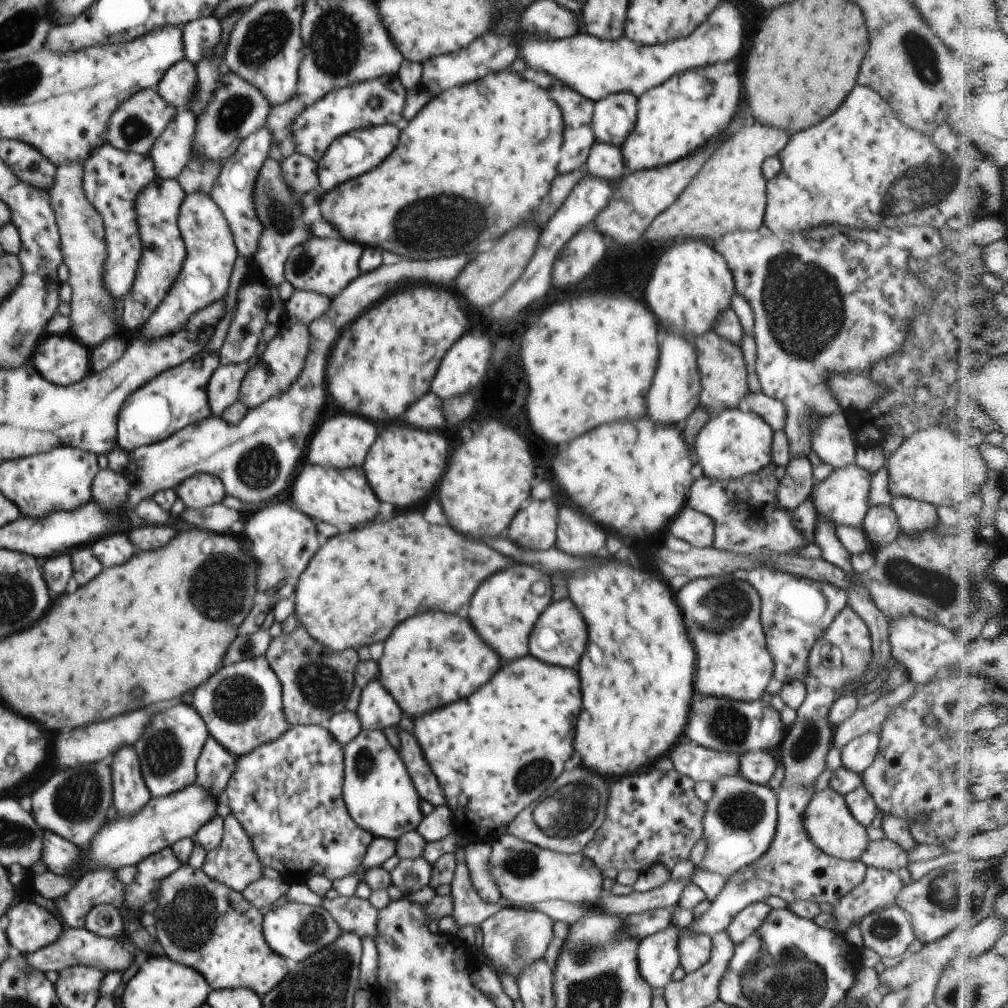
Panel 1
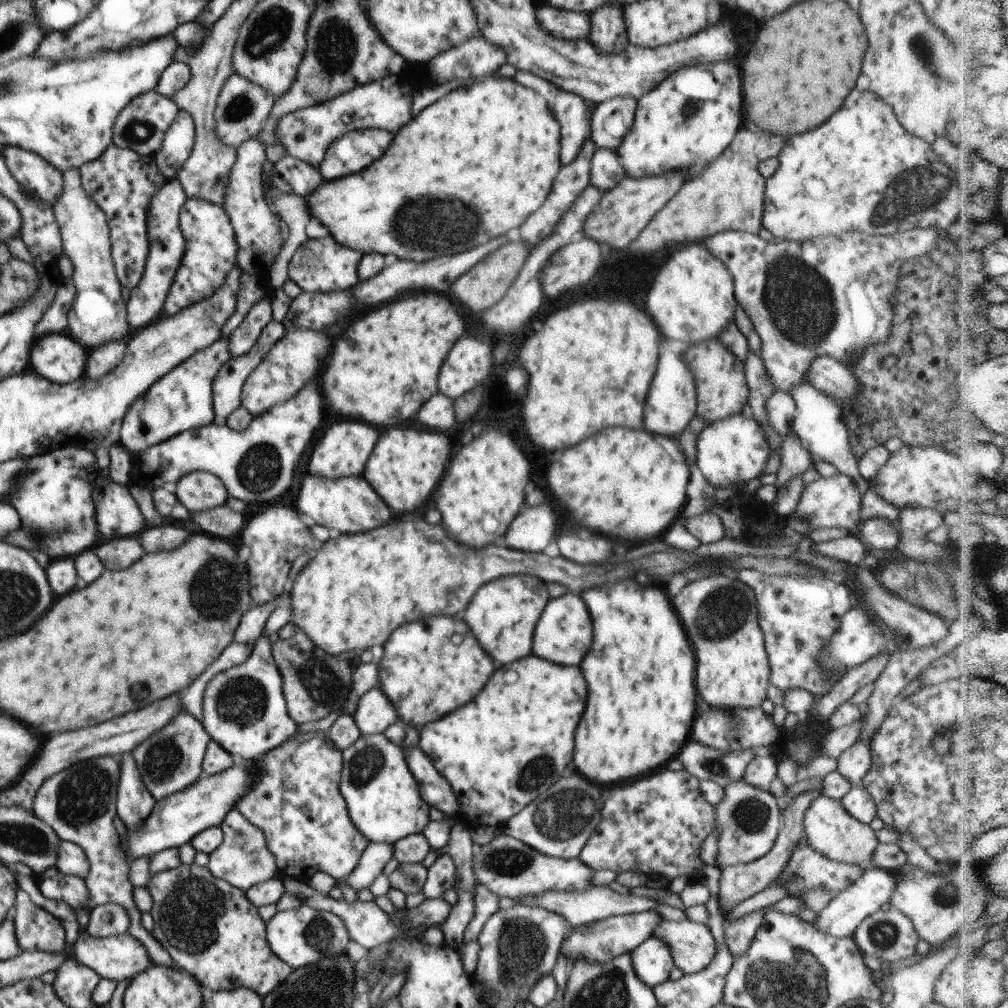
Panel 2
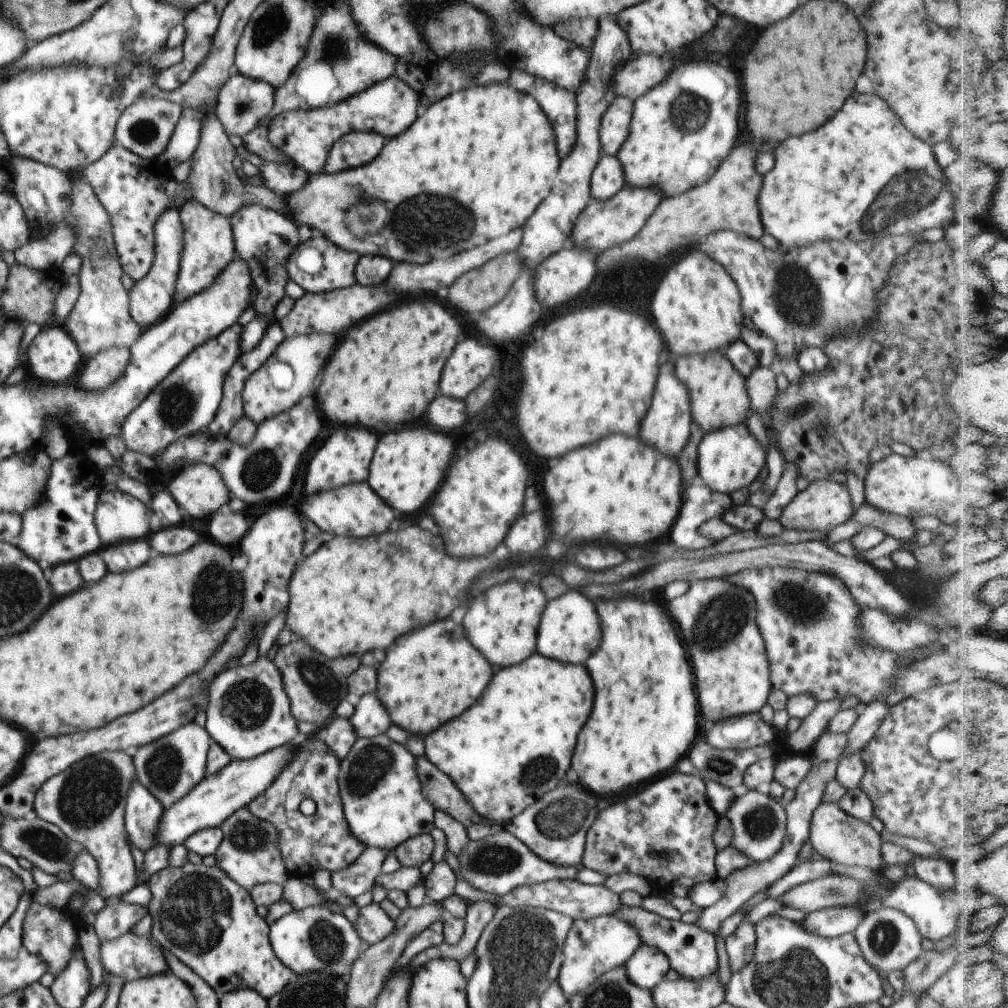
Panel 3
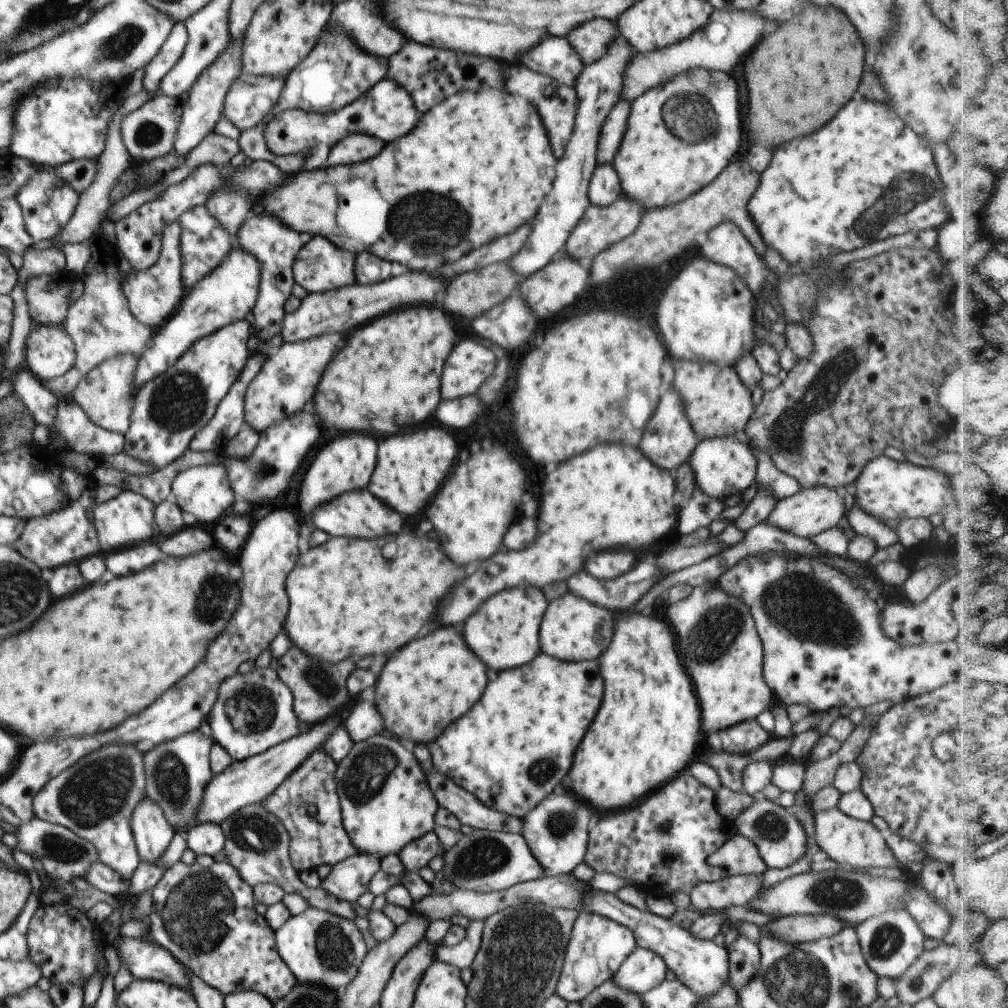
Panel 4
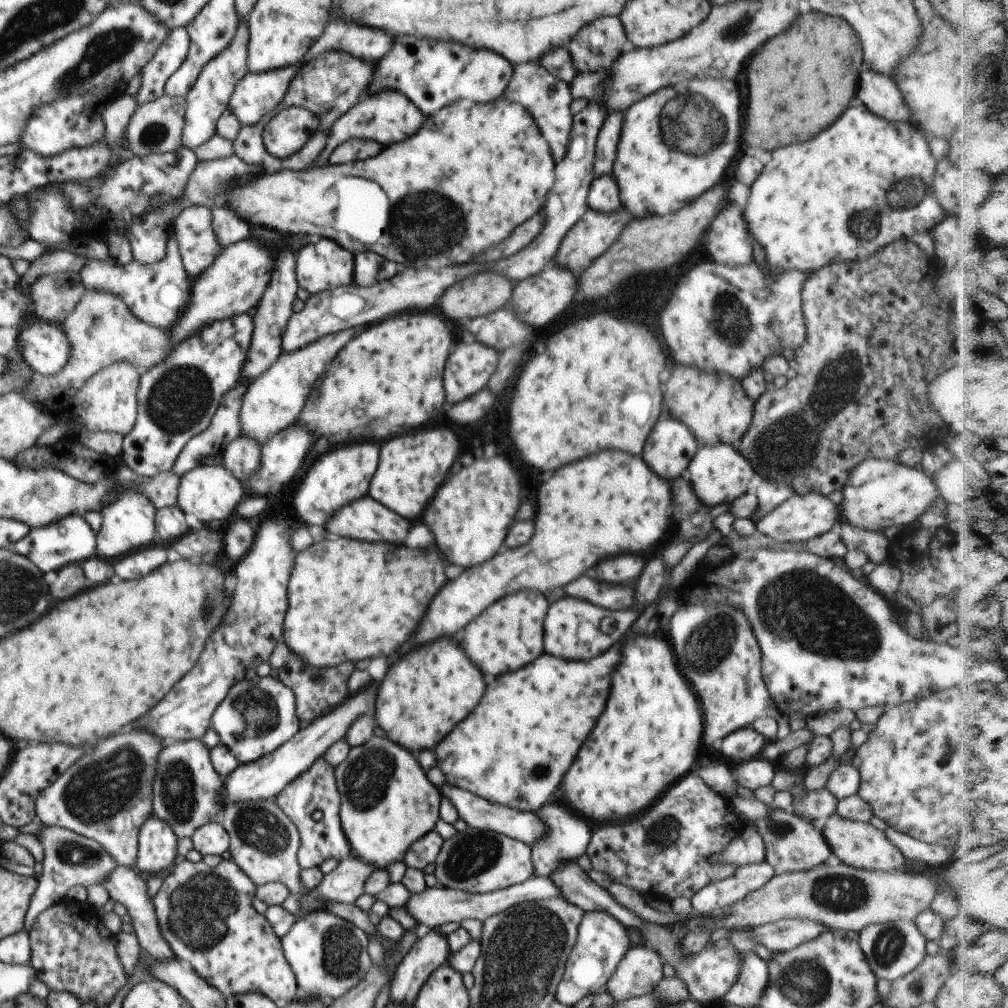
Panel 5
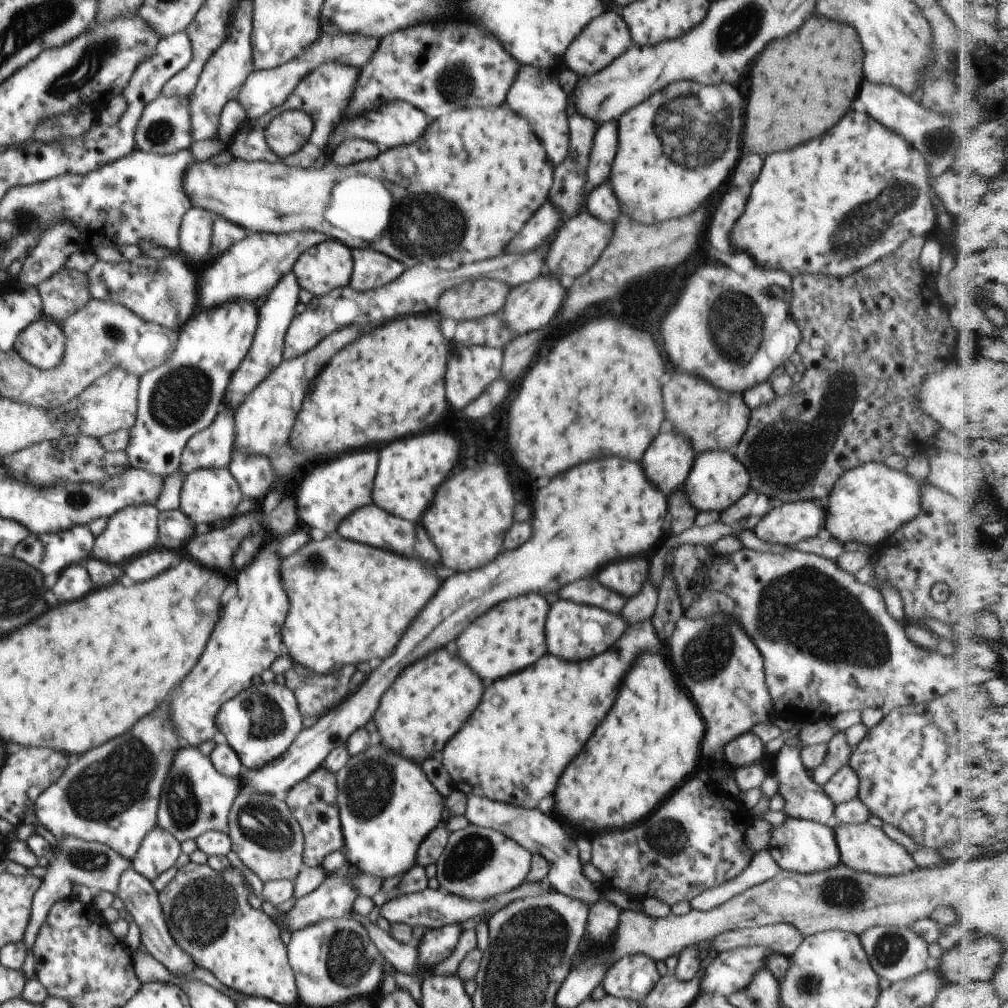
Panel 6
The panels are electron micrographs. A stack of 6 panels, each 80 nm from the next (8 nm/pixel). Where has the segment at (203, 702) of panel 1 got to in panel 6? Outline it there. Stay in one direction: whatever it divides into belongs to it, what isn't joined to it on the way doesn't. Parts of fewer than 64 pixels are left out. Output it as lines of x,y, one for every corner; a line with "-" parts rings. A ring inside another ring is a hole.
274,682
252,685
225,702
216,715
215,726
220,739
226,740
236,751
244,769
248,770
261,769
282,756
304,730
302,720
294,693

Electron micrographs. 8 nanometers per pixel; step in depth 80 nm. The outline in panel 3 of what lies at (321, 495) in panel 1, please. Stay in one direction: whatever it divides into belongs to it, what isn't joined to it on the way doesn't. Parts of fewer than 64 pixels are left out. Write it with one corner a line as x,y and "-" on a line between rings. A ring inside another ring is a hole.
350,483
334,490
322,491
310,495
304,502
304,512
301,513
305,519
310,519
320,530
340,536
354,536
354,538
368,538
382,534
390,528
392,520
392,507
370,488
366,483

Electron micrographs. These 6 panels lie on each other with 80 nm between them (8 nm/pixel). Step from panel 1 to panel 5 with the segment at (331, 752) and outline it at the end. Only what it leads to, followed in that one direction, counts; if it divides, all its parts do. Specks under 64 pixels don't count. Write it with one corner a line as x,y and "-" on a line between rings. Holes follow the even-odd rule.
324,758
318,759
304,774
288,784
274,800
299,830
301,847
297,852
297,859
302,869
319,867
329,858
335,858
340,862
353,856
352,847
344,834
339,817
341,796
335,768

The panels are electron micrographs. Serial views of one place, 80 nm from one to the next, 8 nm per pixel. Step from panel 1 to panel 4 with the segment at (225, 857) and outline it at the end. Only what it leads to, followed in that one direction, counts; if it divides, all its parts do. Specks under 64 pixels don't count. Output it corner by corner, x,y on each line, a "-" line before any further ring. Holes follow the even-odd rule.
263,803
243,806
219,825
225,834
225,845
222,851
228,857
231,866
239,872
242,880
252,888
264,883
277,884
285,893
302,895
309,902
310,907
334,913
337,917
354,923
357,914
351,902
336,898
326,889
310,888
301,881
299,872
294,868
289,857
291,836
282,821
277,819
275,814
269,813

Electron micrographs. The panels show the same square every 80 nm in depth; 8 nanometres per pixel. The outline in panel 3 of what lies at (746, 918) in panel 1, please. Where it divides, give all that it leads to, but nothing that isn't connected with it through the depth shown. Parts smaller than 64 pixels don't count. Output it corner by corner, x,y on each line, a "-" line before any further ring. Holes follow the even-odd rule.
741,922
735,932
725,941
732,973
740,972
749,966
755,957
757,936
755,925

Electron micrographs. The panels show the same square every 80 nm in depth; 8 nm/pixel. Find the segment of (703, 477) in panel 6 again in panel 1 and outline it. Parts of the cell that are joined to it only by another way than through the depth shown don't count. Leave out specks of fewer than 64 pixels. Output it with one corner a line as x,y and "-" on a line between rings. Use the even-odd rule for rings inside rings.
726,409
718,412
708,419
708,422
696,435
694,452
696,452
696,458
698,458
698,464
702,468
703,476
710,476
710,478
716,478
716,480
728,480
728,478
734,480
741,479
746,475
756,475
759,470
772,464
770,454
773,434
773,428
756,413
744,413
740,409

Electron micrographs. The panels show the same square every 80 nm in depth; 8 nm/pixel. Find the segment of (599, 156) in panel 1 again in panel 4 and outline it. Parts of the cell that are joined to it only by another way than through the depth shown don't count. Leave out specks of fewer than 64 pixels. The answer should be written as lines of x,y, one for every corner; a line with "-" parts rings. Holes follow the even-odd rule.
598,165
589,182
589,199
597,207
610,206
622,196
622,187
612,165

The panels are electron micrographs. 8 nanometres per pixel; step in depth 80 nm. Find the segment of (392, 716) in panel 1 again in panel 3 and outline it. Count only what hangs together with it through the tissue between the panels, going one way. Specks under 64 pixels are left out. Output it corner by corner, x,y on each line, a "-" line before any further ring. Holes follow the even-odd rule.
368,693
360,697
352,716
348,719
357,738
384,734
392,724
391,718
387,715
387,710
376,694
370,696

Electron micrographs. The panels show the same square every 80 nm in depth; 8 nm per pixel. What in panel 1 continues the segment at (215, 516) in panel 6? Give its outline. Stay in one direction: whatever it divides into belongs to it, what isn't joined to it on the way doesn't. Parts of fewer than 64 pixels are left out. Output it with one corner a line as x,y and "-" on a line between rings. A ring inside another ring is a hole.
200,473
183,480
175,493
185,504
185,508
191,511
221,503
227,495
220,478
208,473

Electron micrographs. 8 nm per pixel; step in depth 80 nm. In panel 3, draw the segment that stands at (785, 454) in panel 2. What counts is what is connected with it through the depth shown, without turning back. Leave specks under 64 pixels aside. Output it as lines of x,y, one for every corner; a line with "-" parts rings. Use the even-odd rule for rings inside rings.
785,463
784,474
771,494
768,502
766,502
763,514
770,520
776,520
782,509
797,495
796,479
800,477
797,467
790,463

